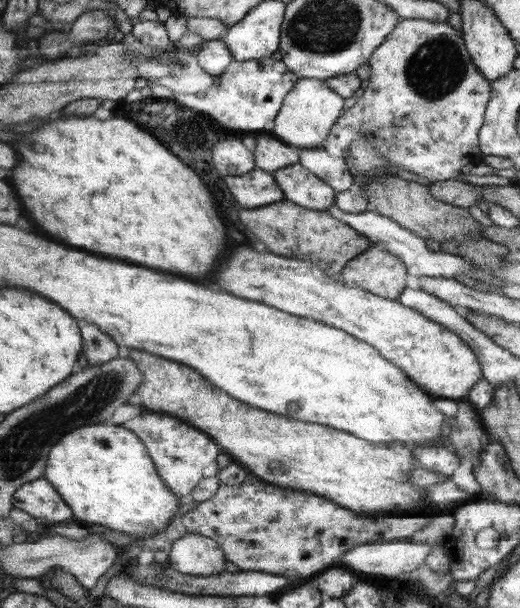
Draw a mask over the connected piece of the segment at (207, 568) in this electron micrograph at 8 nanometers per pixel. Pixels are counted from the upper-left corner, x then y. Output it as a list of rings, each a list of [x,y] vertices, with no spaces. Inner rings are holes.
[[[188,533],[172,543],[167,565],[185,575],[207,577],[223,572],[226,555],[218,542],[198,533]]]

